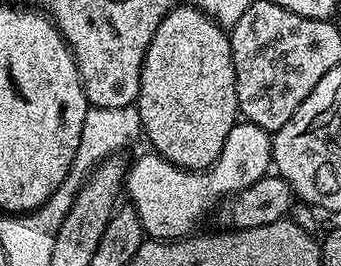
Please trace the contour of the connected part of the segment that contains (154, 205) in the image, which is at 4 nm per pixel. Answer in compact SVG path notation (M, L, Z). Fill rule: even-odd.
M241 120L237 123L230 135L226 135L226 143L220 152L220 158L209 169L180 169L170 163L159 153L147 151L126 171L126 197L138 215L145 234L158 241L175 241L183 239L193 232L192 229L208 212L219 206L225 195L231 195L250 187L258 179L262 179L272 165L272 137L269 130L255 125L253 121Z

